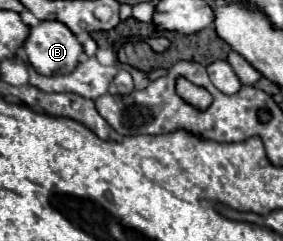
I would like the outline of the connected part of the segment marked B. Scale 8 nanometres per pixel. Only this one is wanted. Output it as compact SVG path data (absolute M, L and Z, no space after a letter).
M42 21L38 27L32 27L24 51L38 73L66 75L76 69L82 45L64 23Z

